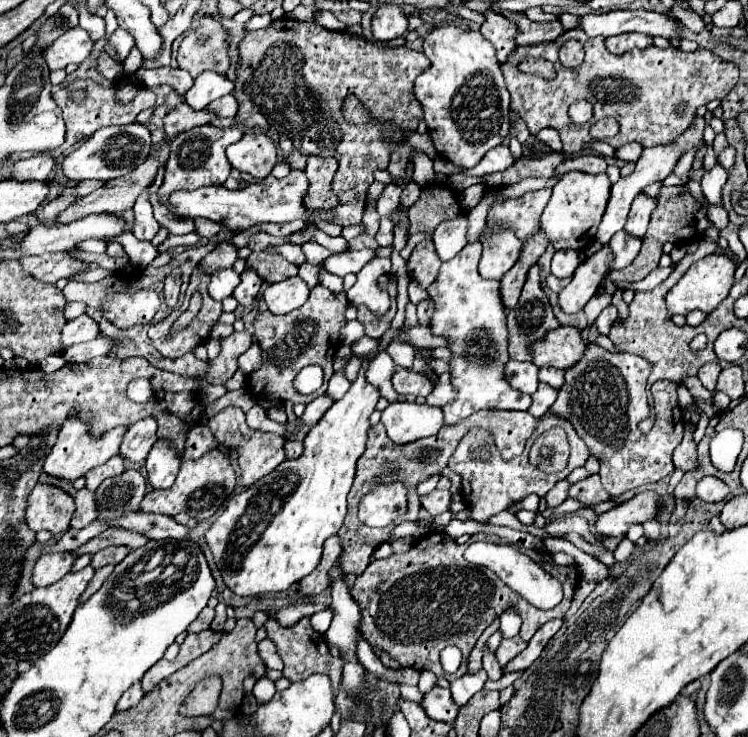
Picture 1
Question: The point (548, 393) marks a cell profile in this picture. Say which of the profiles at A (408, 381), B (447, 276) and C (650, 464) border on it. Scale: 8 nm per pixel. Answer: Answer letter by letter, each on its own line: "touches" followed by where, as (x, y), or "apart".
A: apart
B: touches (530, 403)
C: touches (553, 402)

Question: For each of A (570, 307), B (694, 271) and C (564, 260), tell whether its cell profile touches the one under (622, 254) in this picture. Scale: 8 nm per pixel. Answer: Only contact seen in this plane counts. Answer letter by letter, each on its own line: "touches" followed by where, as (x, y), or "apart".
A: touches (609, 257)
B: apart
C: apart

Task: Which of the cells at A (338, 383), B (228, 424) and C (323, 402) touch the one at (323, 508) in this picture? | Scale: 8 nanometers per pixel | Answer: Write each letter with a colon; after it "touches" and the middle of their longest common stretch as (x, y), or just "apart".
A: touches (345, 393)
B: touches (264, 475)
C: touches (323, 414)

